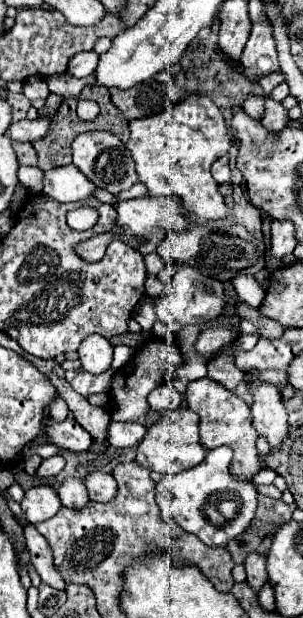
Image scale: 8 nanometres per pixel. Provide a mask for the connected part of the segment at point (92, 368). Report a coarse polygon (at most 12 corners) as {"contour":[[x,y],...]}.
{"contour":[[90,335],[78,349],[84,371],[100,375],[112,363],[112,345]]}

